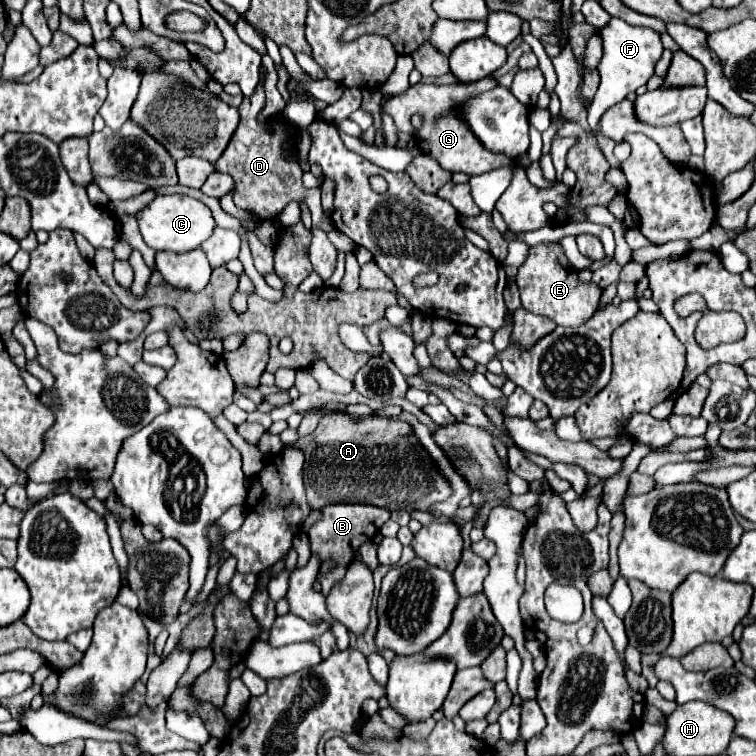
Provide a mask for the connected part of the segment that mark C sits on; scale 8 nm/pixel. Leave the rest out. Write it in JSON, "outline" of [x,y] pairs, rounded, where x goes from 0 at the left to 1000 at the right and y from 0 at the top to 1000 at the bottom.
{"outline":[[[249,258],[206,261],[190,279],[180,284],[180,290],[193,324],[204,332],[254,332],[265,327],[265,321],[270,321],[286,300],[278,274]]]}

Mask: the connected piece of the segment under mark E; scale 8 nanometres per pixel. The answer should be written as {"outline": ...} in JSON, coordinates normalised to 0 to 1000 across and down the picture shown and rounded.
{"outline":[[[714,321],[701,327],[701,343],[688,351],[683,377],[688,382],[693,409],[730,419],[746,433],[765,433],[775,427],[788,414],[796,390],[796,382],[788,374],[772,374],[765,369],[765,356],[751,348],[741,321]]]}

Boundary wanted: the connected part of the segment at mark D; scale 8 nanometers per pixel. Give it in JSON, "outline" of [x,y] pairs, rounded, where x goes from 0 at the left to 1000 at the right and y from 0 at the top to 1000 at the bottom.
{"outline":[[[344,89],[344,107],[339,112],[339,120],[331,128],[323,128],[323,134],[317,139],[317,165],[315,165],[312,176],[307,179],[307,187],[302,189],[302,194],[294,202],[291,213],[286,213],[283,226],[302,229],[302,231],[310,234],[312,250],[310,250],[307,263],[310,263],[312,274],[336,279],[347,290],[360,290],[384,266],[405,266],[410,279],[413,279],[415,300],[421,300],[421,303],[426,303],[431,308],[439,306],[442,298],[437,292],[437,284],[431,284],[426,271],[423,271],[423,255],[407,255],[407,250],[399,245],[394,213],[381,210],[376,205],[376,197],[373,197],[378,184],[389,187],[389,192],[392,192],[392,187],[397,181],[397,168],[392,168],[386,160],[376,157],[373,152],[357,155],[352,160],[344,160],[341,149],[347,147],[349,136],[352,136],[349,91]]]}

